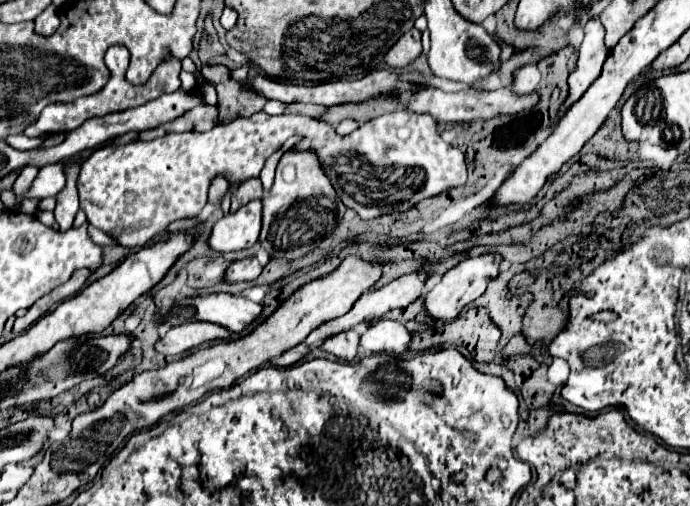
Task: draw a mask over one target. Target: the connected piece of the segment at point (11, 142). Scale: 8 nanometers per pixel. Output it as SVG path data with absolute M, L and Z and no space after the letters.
M16 134L16 136L8 136L4 142L16 150L32 150L32 148L38 148L48 136L40 136L40 138L28 138L24 134Z

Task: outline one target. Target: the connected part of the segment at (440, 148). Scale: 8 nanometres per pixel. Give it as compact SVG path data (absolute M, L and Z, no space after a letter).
M408 110L392 112L362 124L356 132L348 136L338 136L330 124L314 120L310 116L286 116L286 114L268 116L264 112L258 112L248 120L238 118L226 126L218 124L210 132L202 132L202 134L200 132L166 134L150 142L132 142L132 144L106 146L96 150L82 164L80 170L80 178L78 178L80 208L86 212L88 222L92 226L116 238L120 246L142 248L156 234L162 234L170 222L198 216L206 204L210 180L216 174L226 176L232 184L240 184L246 178L258 178L268 156L280 150L290 136L302 136L302 140L294 146L296 150L312 148L318 152L324 164L324 172L328 174L344 206L352 208L364 220L372 220L382 214L404 212L424 198L436 196L446 188L462 186L466 182L464 154L440 138L436 120L428 114L416 114Z

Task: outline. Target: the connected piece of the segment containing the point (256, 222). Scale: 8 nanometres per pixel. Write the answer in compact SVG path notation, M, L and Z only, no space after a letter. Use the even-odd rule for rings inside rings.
M250 200L234 214L226 214L216 222L210 236L210 248L216 252L234 252L250 248L260 234L262 202Z

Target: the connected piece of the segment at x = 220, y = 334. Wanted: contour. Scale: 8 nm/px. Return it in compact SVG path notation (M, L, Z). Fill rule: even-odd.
M190 322L190 324L180 324L170 328L160 340L154 344L154 350L162 356L174 356L180 352L186 352L190 348L196 348L204 342L212 340L222 340L228 338L230 332L218 324L210 322Z

